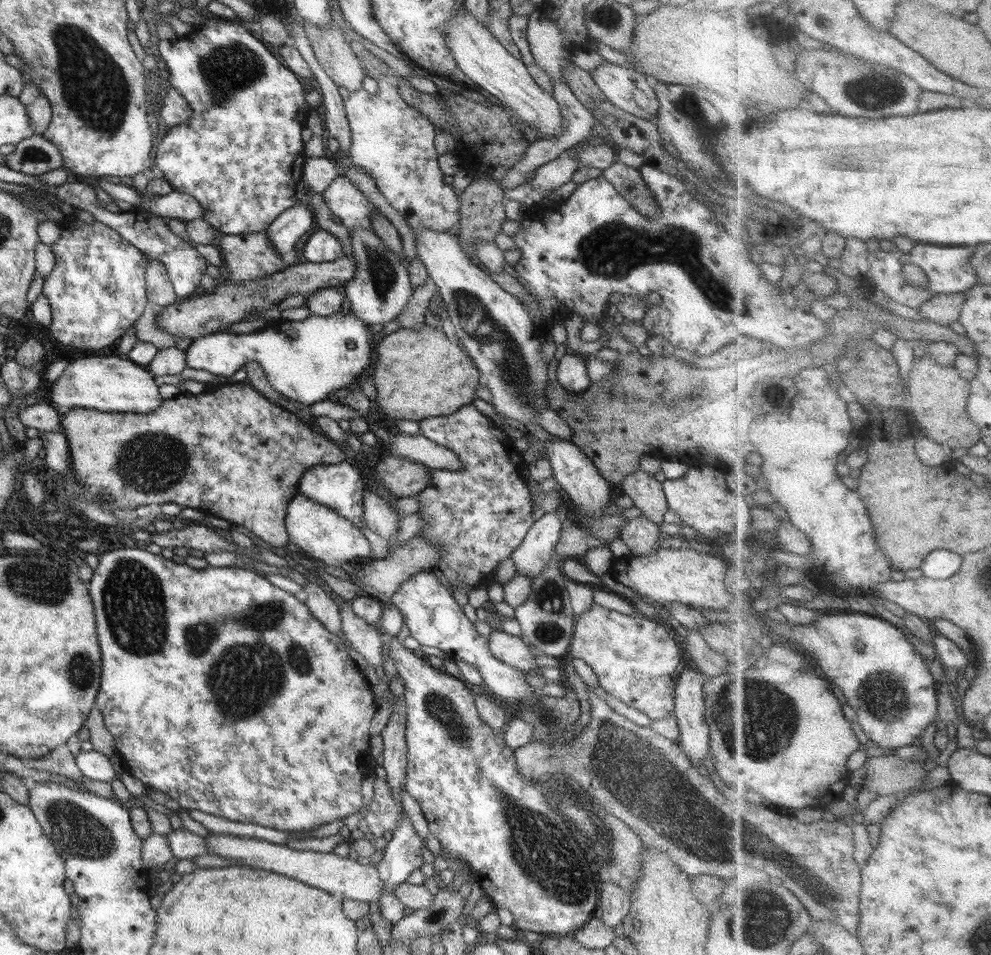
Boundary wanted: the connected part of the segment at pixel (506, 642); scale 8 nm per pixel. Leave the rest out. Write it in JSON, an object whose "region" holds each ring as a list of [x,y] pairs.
{"region":[[[494,631],[488,637],[488,649],[494,658],[513,666],[519,671],[531,672],[537,666],[536,655],[532,653],[526,638]]]}

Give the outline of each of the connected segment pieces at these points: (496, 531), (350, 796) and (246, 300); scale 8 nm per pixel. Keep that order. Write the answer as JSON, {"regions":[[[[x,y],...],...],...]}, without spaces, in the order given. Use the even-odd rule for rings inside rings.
{"regions":[[[[473,404],[464,405],[460,410],[448,416],[433,416],[418,421],[420,434],[446,446],[458,455],[462,461],[462,470],[431,470],[431,484],[419,493],[420,508],[416,514],[422,516],[425,527],[416,536],[428,539],[438,545],[440,560],[437,568],[448,579],[451,589],[456,591],[458,585],[468,590],[483,585],[490,578],[502,560],[510,558],[514,550],[524,540],[534,519],[532,516],[531,494],[526,480],[522,477],[525,466],[522,453],[514,445],[512,438],[486,418]]],[[[146,549],[99,551],[98,559],[99,564],[93,570],[88,584],[102,658],[102,680],[95,703],[102,712],[106,729],[115,739],[118,754],[124,759],[126,772],[141,780],[148,788],[168,794],[186,812],[200,810],[231,822],[258,824],[291,833],[312,831],[365,810],[361,784],[375,765],[370,754],[371,736],[368,732],[376,714],[377,700],[364,672],[360,671],[348,654],[345,639],[328,631],[316,620],[302,596],[276,587],[266,576],[248,568],[209,566],[206,570],[196,570],[186,563],[178,564]]],[[[338,257],[332,262],[300,264],[298,262],[291,263],[289,268],[283,272],[275,273],[258,281],[249,281],[238,285],[227,280],[225,286],[216,286],[212,293],[205,293],[197,298],[180,299],[178,302],[170,306],[163,307],[158,314],[156,323],[168,331],[169,334],[177,339],[186,337],[198,339],[218,333],[225,330],[227,326],[235,322],[244,320],[248,313],[254,311],[264,311],[270,305],[279,304],[282,300],[292,294],[302,294],[304,298],[308,298],[312,293],[322,288],[339,288],[344,283],[354,278],[357,272],[357,261],[352,257]]]]}

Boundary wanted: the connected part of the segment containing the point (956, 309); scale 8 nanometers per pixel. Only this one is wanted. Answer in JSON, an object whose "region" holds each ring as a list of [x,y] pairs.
{"region":[[[968,293],[937,294],[932,300],[923,304],[919,313],[922,313],[930,321],[950,326],[954,322],[960,322],[966,298],[968,298]]]}

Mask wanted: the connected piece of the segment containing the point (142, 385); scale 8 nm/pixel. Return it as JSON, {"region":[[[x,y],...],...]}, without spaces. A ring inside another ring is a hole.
{"region":[[[90,356],[70,361],[63,374],[50,385],[48,401],[60,414],[75,408],[91,408],[102,412],[134,412],[150,414],[164,402],[152,373],[125,356]]]}

